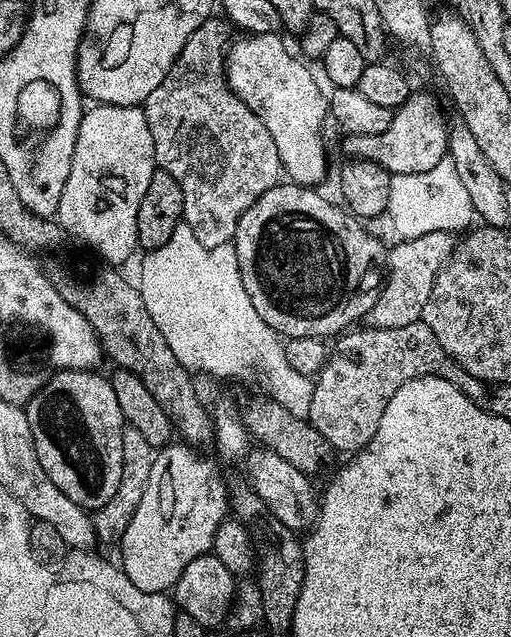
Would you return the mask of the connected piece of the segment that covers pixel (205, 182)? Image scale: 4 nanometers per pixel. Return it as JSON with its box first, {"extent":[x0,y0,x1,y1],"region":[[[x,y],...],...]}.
{"extent":[144,16,283,247],"region":[[[211,16],[206,18],[204,24],[200,24],[200,28],[196,28],[196,32],[192,32],[192,36],[184,44],[180,56],[172,64],[168,76],[164,76],[160,88],[156,88],[156,92],[149,94],[144,103],[148,128],[152,132],[154,160],[157,169],[168,172],[174,177],[176,184],[180,184],[180,192],[184,192],[184,208],[182,209],[182,216],[185,225],[190,226],[192,232],[196,232],[200,244],[209,247],[227,245],[227,243],[229,243],[234,237],[236,224],[240,220],[240,216],[243,212],[245,212],[259,196],[264,192],[268,192],[268,188],[277,186],[280,181],[280,175],[283,173],[282,161],[276,152],[276,144],[272,140],[268,128],[262,123],[261,113],[257,110],[253,110],[248,103],[242,101],[242,99],[231,90],[230,83],[226,81],[226,51],[232,41],[230,30],[232,31],[231,23],[227,21],[225,17],[219,16],[219,18],[217,18],[217,16]]]}

